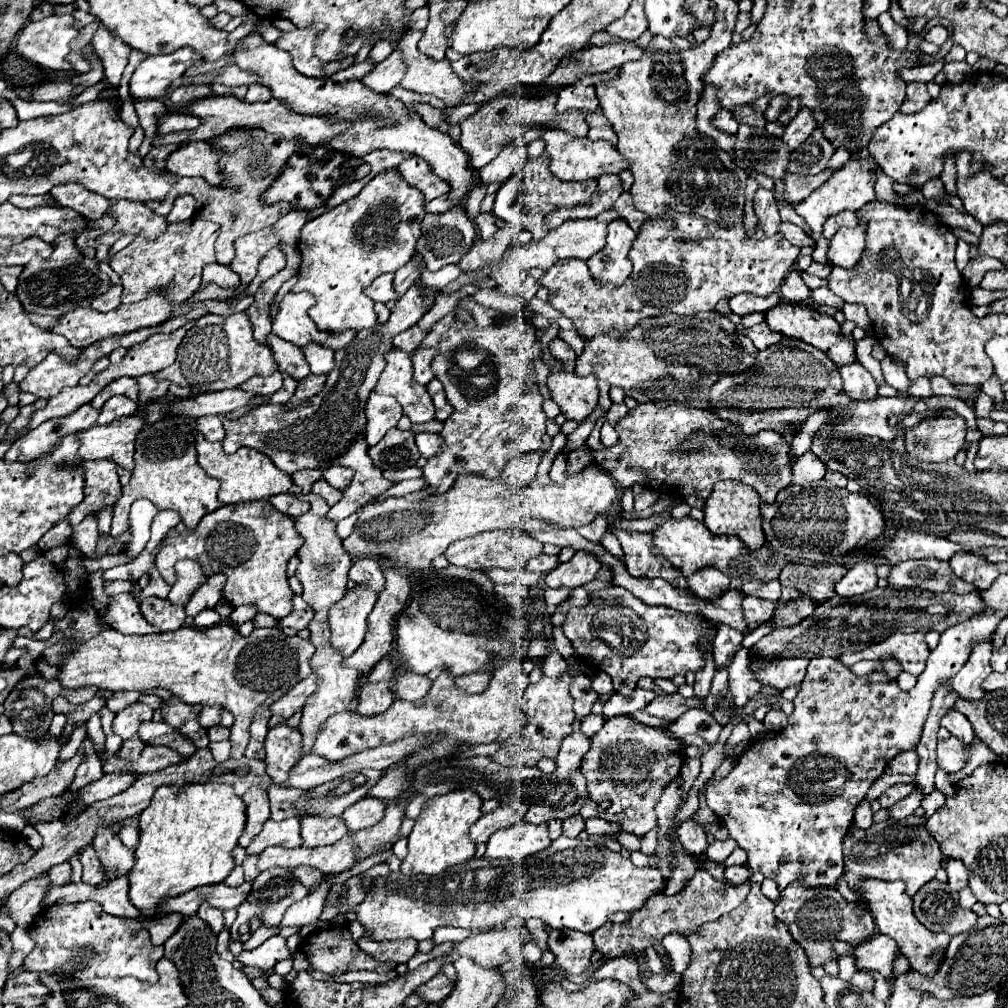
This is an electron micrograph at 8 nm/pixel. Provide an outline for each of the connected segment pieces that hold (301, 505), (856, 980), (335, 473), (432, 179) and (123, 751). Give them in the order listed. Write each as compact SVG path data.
M278 494L278 496L272 496L268 500L278 512L282 514L288 514L292 518L298 518L302 514L306 514L310 510L310 504L308 502L302 502L298 496L294 494Z
M856 972L852 982L850 982L854 988L860 988L864 992L872 992L874 990L874 978L870 974L864 974L864 972Z
M330 466L330 468L326 468L324 472L322 472L322 476L324 476L324 480L330 484L330 486L334 486L334 488L338 488L338 490L344 490L348 484L350 484L350 480L352 480L352 470L350 468L342 468L342 466Z
M418 156L406 160L404 164L400 164L400 174L406 178L406 182L414 188L418 188L426 202L444 196L450 192L450 184L446 180L442 180L440 176L436 176L430 168L430 164L426 160L420 160Z
M134 736L132 740L126 740L126 742L122 744L122 748L120 748L118 754L120 754L122 758L126 758L126 760L136 760L136 758L140 756L142 748L144 748L144 744L138 740L138 736Z

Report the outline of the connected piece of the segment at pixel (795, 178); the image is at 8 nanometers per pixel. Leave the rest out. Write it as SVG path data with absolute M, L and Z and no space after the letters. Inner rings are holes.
M826 168L824 172L816 174L816 176L800 176L800 174L786 174L784 176L784 202L788 206L796 206L800 204L800 200L808 198L820 184L824 184L824 180L828 178L828 174L832 174L834 170Z

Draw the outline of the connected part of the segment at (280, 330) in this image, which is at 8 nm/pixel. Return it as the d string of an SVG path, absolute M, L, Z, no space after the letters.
M288 292L280 300L278 314L272 322L272 332L278 334L282 340L292 342L294 346L304 346L310 342L316 342L320 346L326 346L330 350L344 348L356 332L324 332L318 330L312 318L308 316L308 310L312 308L312 294L310 292Z

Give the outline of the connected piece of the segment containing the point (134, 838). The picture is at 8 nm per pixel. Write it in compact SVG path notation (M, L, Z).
M125 825L121 833L120 839L123 841L123 844L128 848L136 849L139 841L138 828L133 825Z

